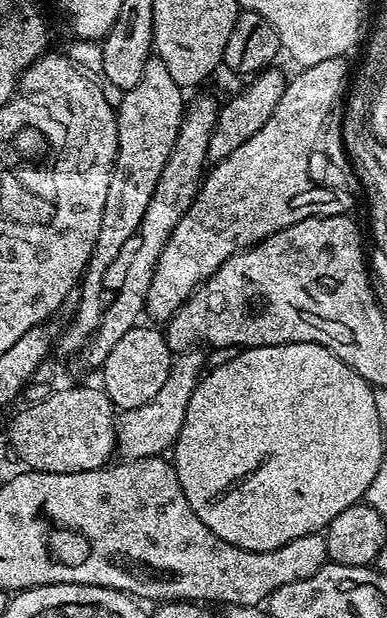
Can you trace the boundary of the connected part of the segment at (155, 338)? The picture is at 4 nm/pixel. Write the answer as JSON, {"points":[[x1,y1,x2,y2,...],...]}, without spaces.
{"points":[[137,326,131,328,119,342,110,350,110,358,106,358,102,369,104,393,110,398,113,408,123,410,142,406,162,390,166,378,172,369,174,353,169,346,167,338,159,327,144,328]]}

